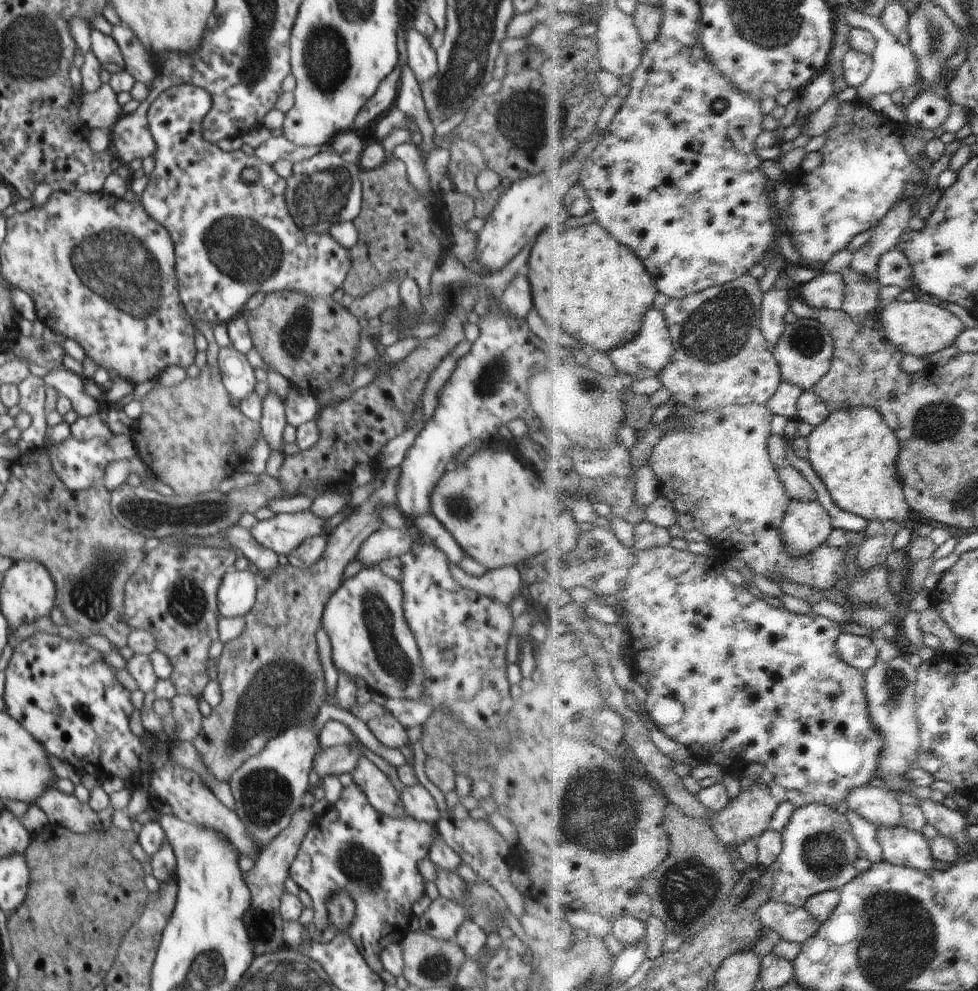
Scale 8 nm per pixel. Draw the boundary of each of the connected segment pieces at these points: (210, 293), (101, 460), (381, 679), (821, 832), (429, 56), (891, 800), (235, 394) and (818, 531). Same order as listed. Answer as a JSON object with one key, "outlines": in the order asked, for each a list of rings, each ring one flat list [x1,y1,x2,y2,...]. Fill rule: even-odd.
{"outlines":[[[176,85,164,92,161,92,156,100,150,105,147,112,147,122,152,136,156,141,155,160,156,166,149,176,150,181,146,186,144,192,140,195,140,203,144,210,152,217,154,221,161,224,171,236,173,242,173,249,175,252,175,273,177,276,178,292,182,304,187,312,192,323,207,322,216,324,224,324,230,322,238,315,246,313,246,303,254,296,256,292,263,293,273,292,297,292,305,295,316,297,329,297,336,292,338,288,343,286,347,274,351,269,352,250,348,247,342,246,330,233,308,234,294,222,289,208,287,207,287,200,285,192,287,191,287,180,280,177,272,165,259,159,255,154,246,155,240,149,237,151,222,151,216,144,208,142,203,136,201,129,204,117,210,112,212,108,212,97,207,90,194,85],[246,166,253,166,260,174,261,179,258,184,244,184,241,177,241,172]],[[114,434,109,441,102,437,94,437,89,441,79,441,70,436,62,444,46,448,57,477,70,490,84,490,92,484,101,484,106,465,109,462,131,459,137,455,132,435,120,434]],[[378,566,372,568,362,568,353,577,345,579,340,585,340,588,334,592,334,594,328,599,328,602,323,610,323,628,324,632,328,634,330,644,332,646,332,660,335,667,340,673,347,674,351,679,362,678,366,680,368,684,368,690,370,692,384,695,387,699,389,698,401,698,401,699,412,699,413,701,422,701,423,695,425,694,426,686,423,686,425,682,425,672,421,663,421,654,419,646,417,645,415,634,410,630,408,623,403,613,403,590,401,582,390,578,385,575]],[[812,803,793,812,790,822,783,829,785,847,780,858,769,866,769,871,774,875,774,890,782,892,782,898,802,898,802,904,807,905,811,898,817,894,836,889,843,889,852,882,859,873,854,866,858,862,858,854,862,850,860,842,854,836,854,826,845,813,828,803]],[[410,28,406,33,407,57,406,64,410,72,414,71,415,77,421,82,430,81,437,74,437,54,430,47,428,39,415,28]],[[856,787,846,802,850,809,870,820,878,828,882,825,895,827,904,823,902,802,896,798,894,791,886,787]],[[232,346,220,347,217,361,222,382,232,399,241,401,254,391,257,383,254,367,245,354]],[[793,500,783,524,783,537,794,556,804,557,826,544,835,530,832,516,820,500]]]}

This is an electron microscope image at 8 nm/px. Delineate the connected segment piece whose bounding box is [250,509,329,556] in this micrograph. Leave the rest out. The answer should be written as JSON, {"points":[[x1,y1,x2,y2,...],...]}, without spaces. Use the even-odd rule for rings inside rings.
{"points":[[308,509,297,513,280,513,274,515,272,518,257,521,257,523,250,529,252,536,263,547,273,550,277,555,285,554,288,556,293,549,299,547,306,539,318,535,329,536,326,533,326,520,328,518,319,517,313,514]]}

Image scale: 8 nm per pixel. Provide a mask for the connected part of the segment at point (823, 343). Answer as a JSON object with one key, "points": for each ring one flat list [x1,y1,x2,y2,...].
{"points":[[803,318,787,326,784,336,774,349,783,369,783,380,803,387,806,391,815,386,826,376,835,360,835,336,832,331,818,319]]}

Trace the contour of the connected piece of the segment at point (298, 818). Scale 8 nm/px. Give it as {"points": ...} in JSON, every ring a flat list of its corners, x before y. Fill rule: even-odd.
{"points":[[300,807,294,813,292,822,278,833,271,844,256,853,252,870,244,873,245,881,251,892,251,905,247,913,244,914,243,921,254,945,255,956,276,952,280,947,286,946,283,939,284,920,280,914,279,906,281,897,285,893,284,882,289,876,291,864,299,853,306,833,318,818,318,814,313,814,310,808]]}

